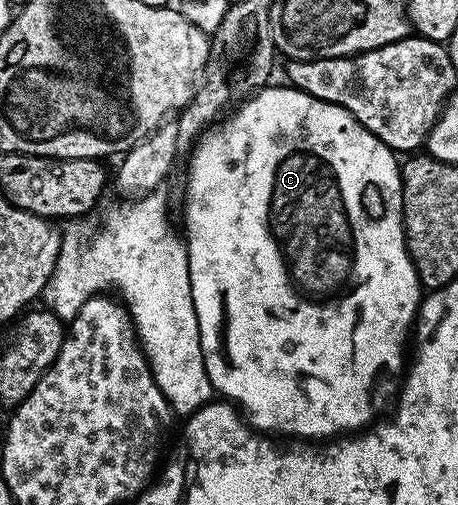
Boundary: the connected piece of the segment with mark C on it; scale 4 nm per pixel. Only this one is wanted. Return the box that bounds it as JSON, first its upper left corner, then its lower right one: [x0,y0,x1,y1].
[184,83,424,443]

